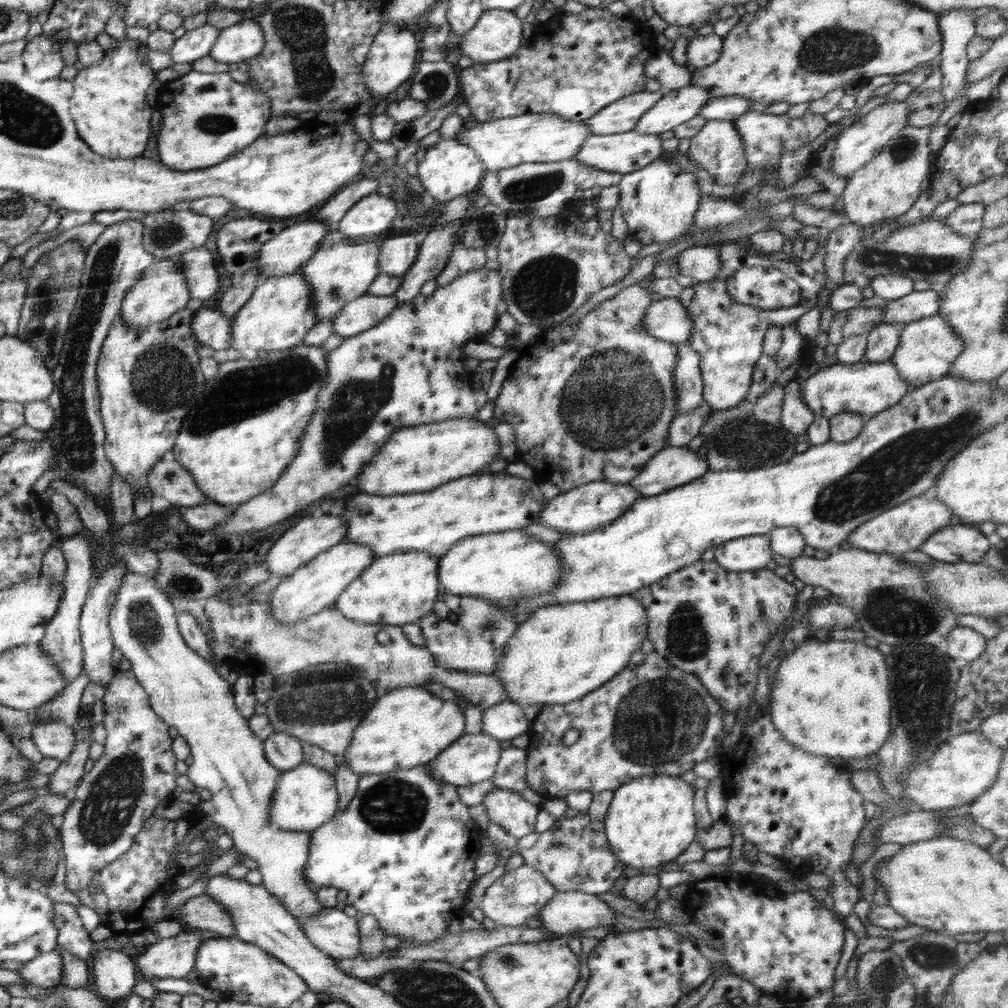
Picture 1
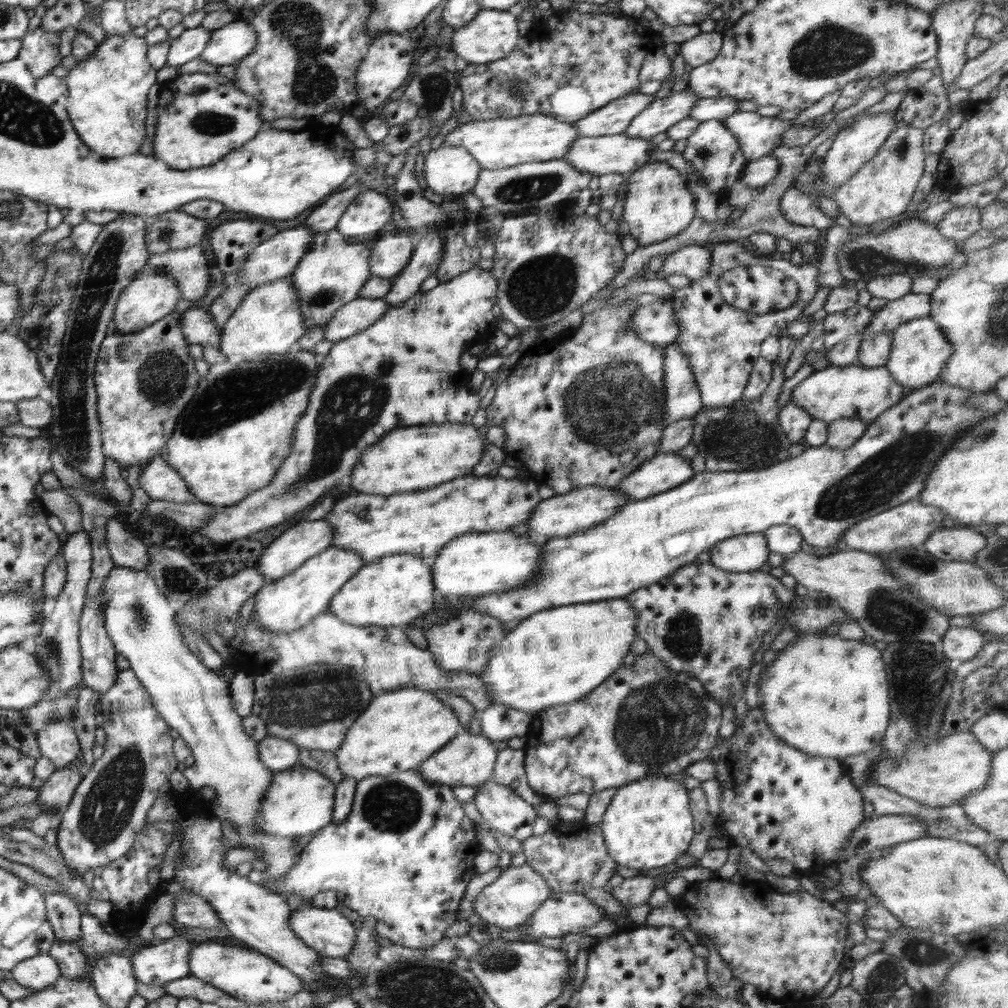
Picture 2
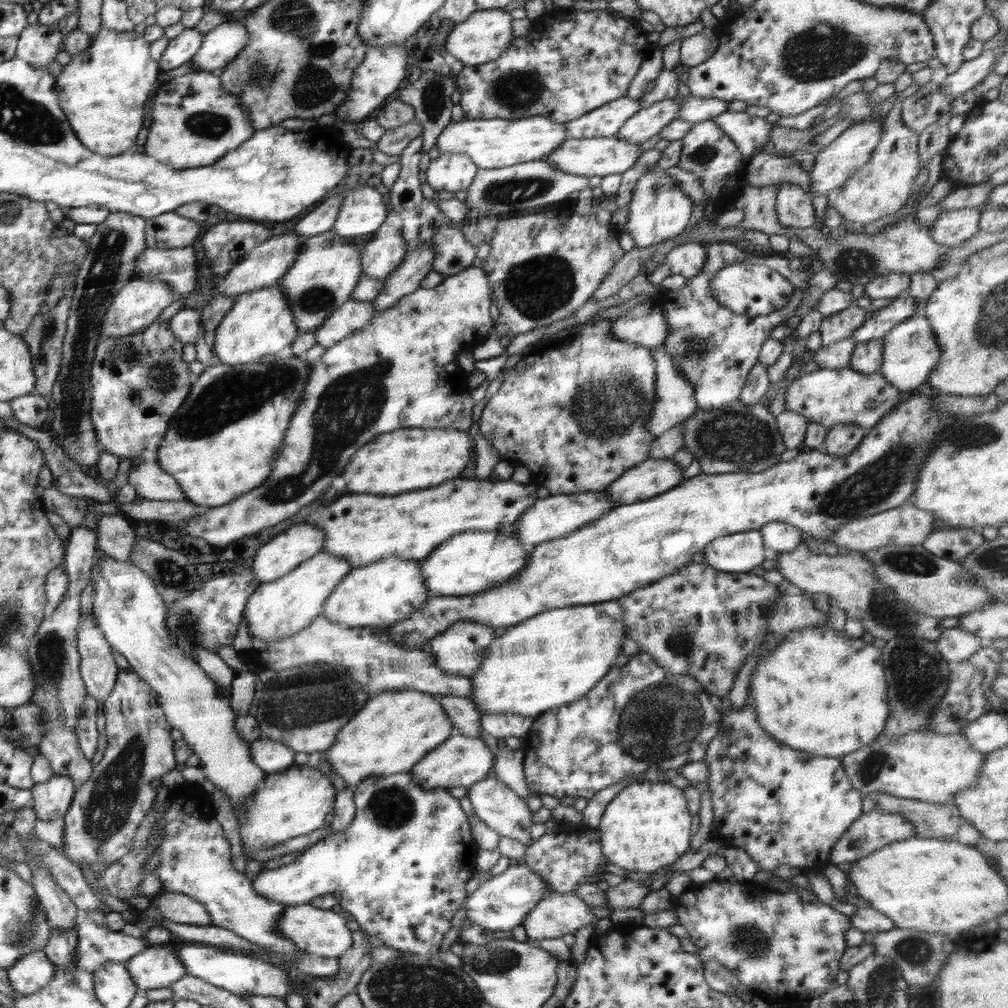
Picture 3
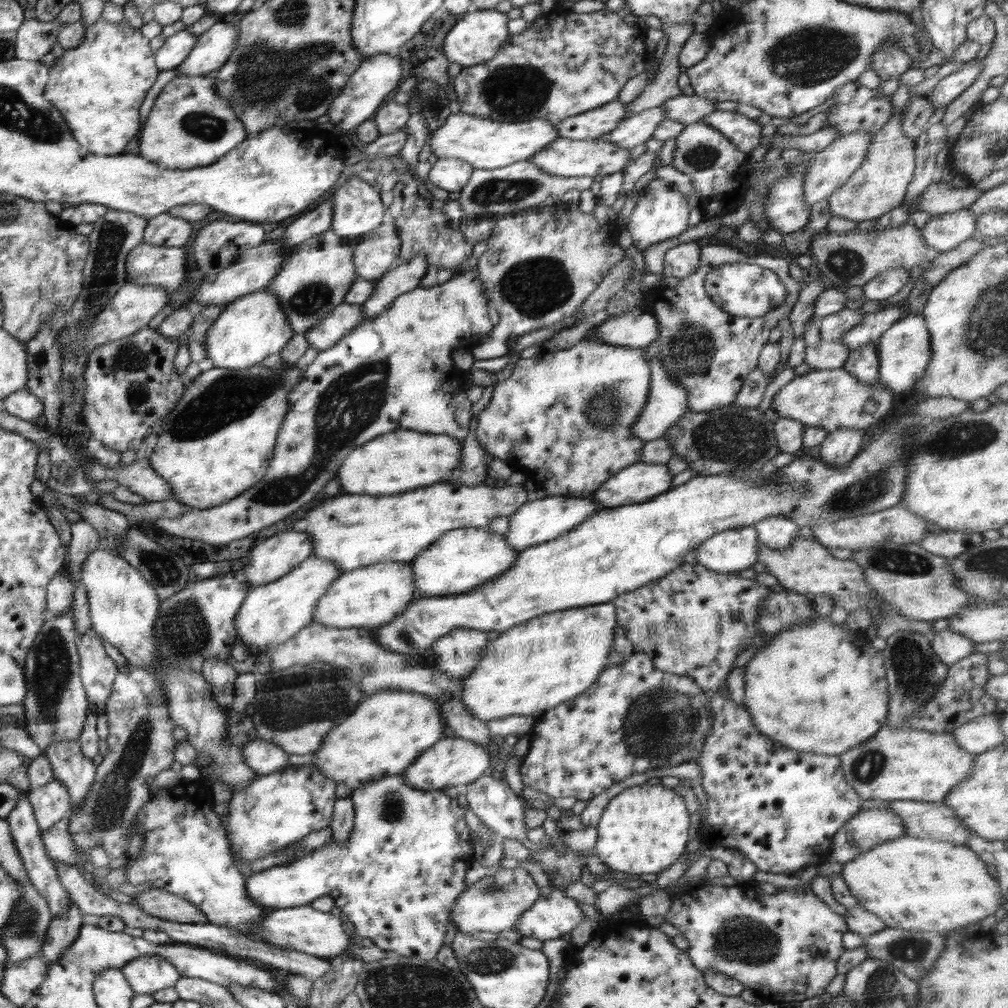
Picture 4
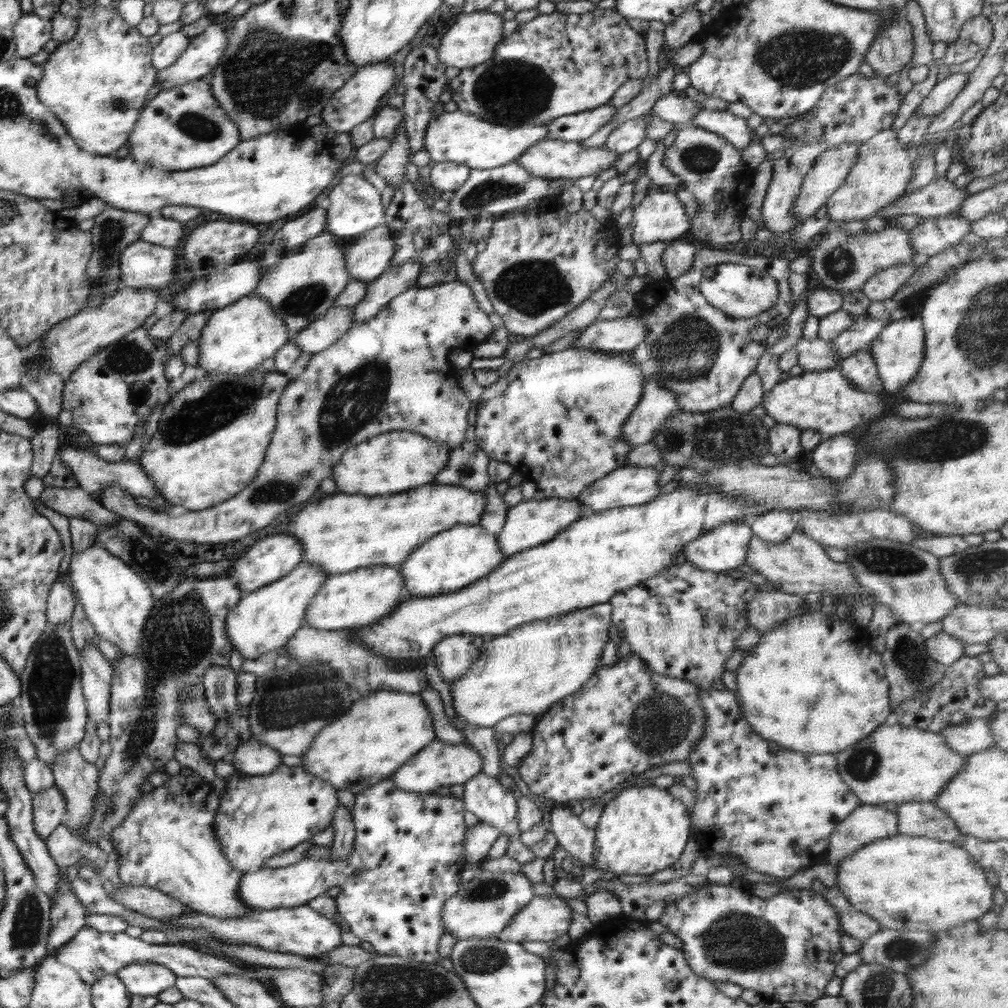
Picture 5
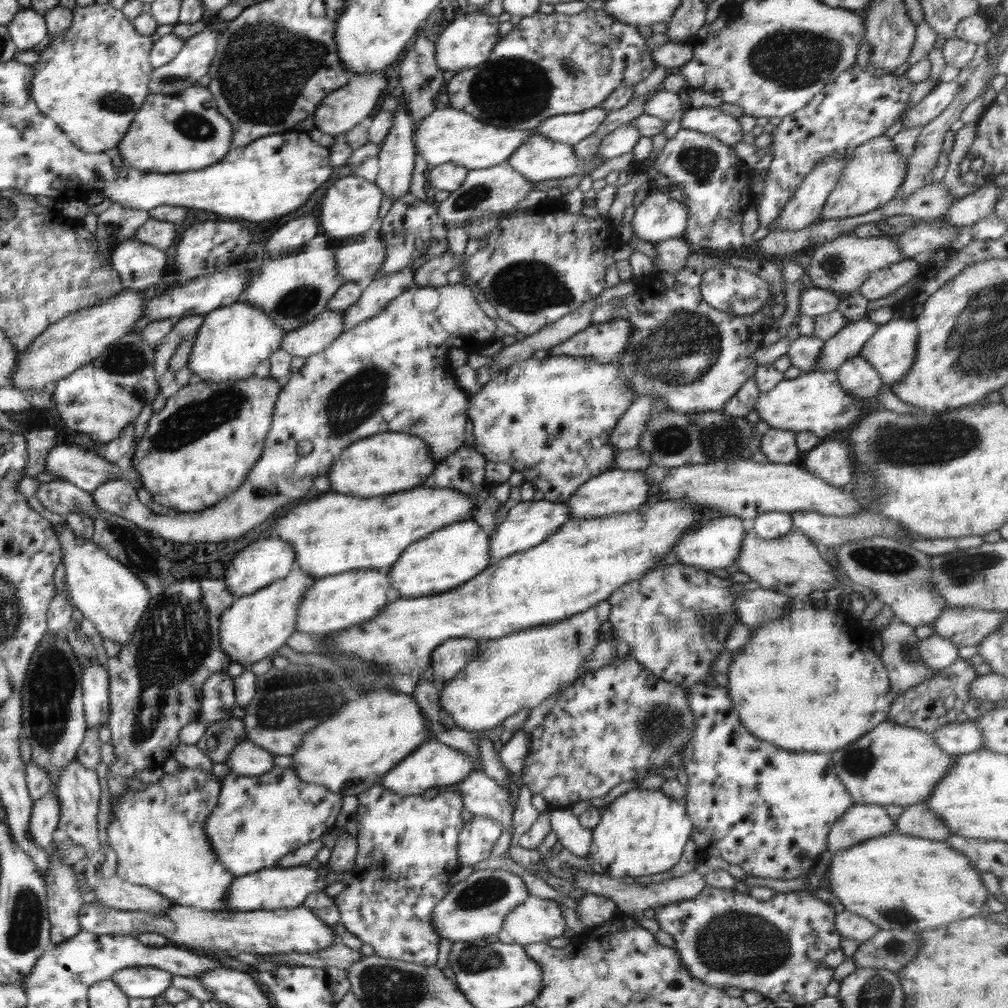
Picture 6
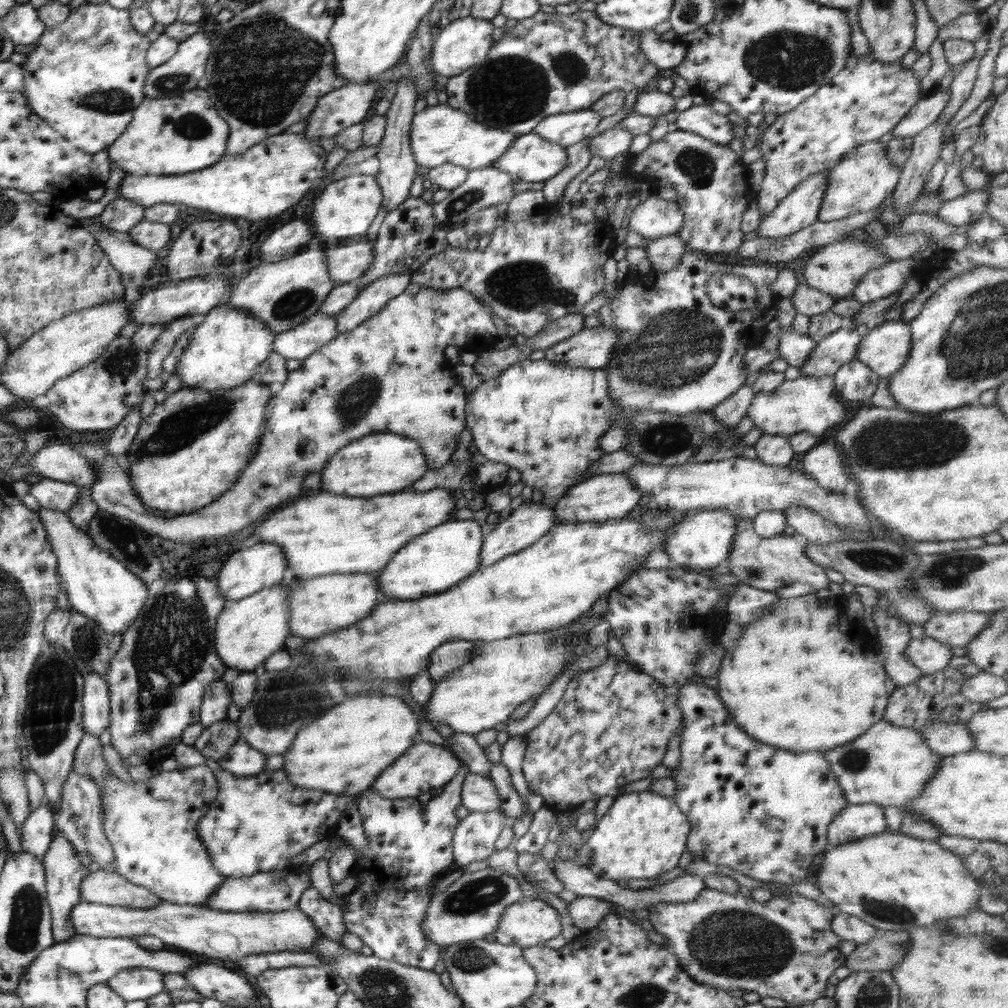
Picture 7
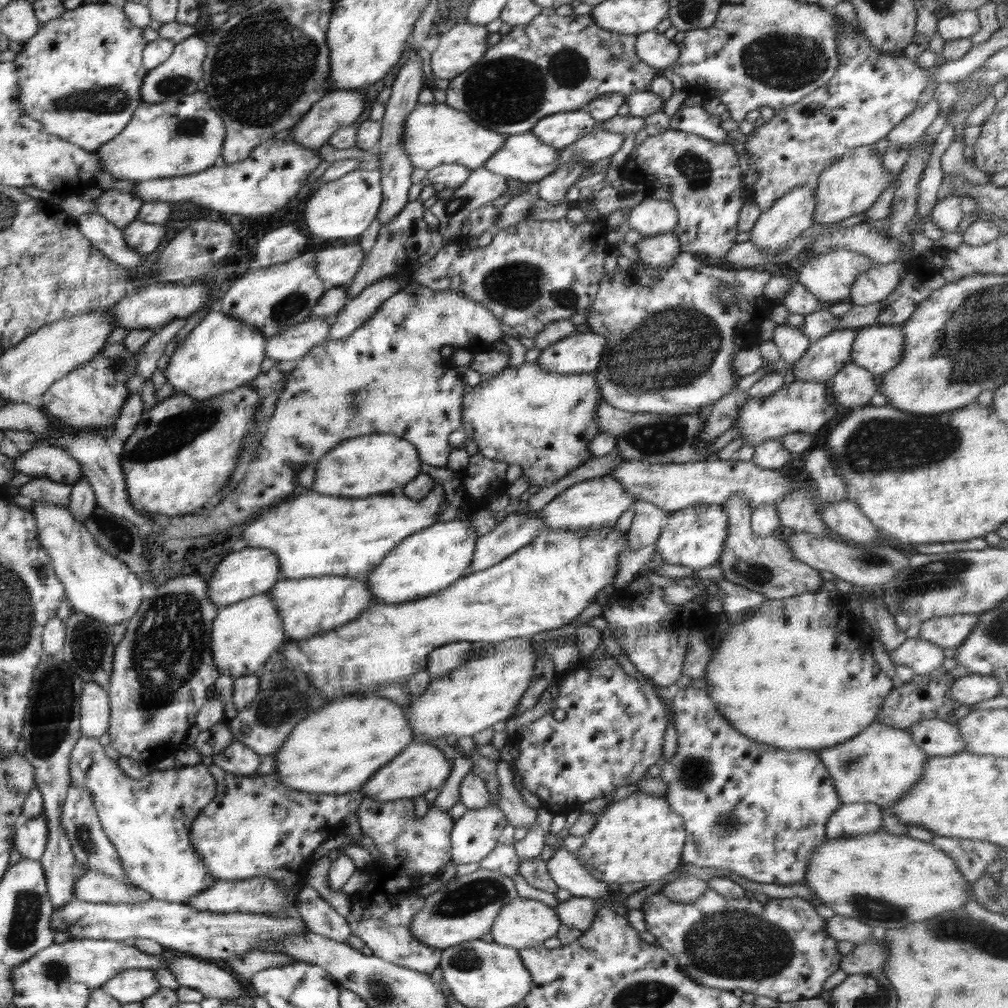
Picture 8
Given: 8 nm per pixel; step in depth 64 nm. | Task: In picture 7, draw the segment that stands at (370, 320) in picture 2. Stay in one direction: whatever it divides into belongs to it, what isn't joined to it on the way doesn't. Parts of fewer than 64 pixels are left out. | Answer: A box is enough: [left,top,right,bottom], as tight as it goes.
[272,312,338,360]

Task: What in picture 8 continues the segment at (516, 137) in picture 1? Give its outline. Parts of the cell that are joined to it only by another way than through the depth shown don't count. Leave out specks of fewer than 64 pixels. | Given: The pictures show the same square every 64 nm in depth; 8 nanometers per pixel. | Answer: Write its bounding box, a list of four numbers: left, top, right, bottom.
[404,103,507,171]

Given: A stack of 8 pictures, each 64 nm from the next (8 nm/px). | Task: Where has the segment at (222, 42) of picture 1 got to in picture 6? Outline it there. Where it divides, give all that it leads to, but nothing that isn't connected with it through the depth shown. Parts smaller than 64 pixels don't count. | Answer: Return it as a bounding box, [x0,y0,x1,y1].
[150,27,218,94]

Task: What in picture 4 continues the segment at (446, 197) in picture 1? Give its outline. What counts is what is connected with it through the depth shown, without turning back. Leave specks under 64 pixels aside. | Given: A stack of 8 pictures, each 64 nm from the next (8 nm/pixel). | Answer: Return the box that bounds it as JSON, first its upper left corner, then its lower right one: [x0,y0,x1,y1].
[427,158,475,193]

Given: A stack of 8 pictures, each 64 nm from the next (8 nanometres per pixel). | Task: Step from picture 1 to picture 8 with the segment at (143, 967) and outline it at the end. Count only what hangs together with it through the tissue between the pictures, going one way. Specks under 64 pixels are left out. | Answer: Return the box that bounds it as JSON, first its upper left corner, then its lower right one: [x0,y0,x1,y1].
[101,968,160,1005]

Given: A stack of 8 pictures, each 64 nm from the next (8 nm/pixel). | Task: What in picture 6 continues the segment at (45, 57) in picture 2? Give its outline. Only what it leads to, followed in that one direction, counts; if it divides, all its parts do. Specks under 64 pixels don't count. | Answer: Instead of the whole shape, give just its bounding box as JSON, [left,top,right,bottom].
[6,6,49,52]

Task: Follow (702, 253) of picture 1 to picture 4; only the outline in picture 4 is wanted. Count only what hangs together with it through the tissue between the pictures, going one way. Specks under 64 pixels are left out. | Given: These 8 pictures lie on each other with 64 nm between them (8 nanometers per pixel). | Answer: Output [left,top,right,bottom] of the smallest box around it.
[644,241,700,286]

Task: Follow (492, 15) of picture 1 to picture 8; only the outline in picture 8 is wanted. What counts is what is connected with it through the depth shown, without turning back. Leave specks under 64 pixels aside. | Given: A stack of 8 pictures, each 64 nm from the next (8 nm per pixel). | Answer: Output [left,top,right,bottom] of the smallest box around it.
[431,19,489,81]

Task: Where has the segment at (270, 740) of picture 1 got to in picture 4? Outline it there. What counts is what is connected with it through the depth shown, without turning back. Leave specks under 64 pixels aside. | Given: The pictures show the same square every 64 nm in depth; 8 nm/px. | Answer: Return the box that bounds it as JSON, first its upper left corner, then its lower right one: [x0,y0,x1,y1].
[242,738,290,775]

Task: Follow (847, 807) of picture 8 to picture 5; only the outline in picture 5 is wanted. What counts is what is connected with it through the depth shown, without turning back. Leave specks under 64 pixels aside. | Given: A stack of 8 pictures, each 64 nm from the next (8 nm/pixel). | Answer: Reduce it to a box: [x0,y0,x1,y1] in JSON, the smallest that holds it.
[826,804,900,864]

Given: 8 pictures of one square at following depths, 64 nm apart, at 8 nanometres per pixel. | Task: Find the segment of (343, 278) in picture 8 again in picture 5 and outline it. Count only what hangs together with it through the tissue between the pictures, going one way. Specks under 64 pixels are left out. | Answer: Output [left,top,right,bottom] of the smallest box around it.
[346,223,396,281]

